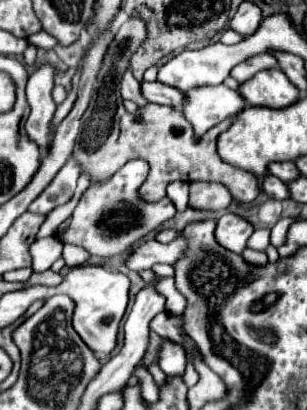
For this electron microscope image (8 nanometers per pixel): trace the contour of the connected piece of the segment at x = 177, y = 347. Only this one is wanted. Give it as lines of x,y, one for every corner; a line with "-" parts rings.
164,339
158,349
158,365
166,375
182,375
186,367
184,349
180,343

